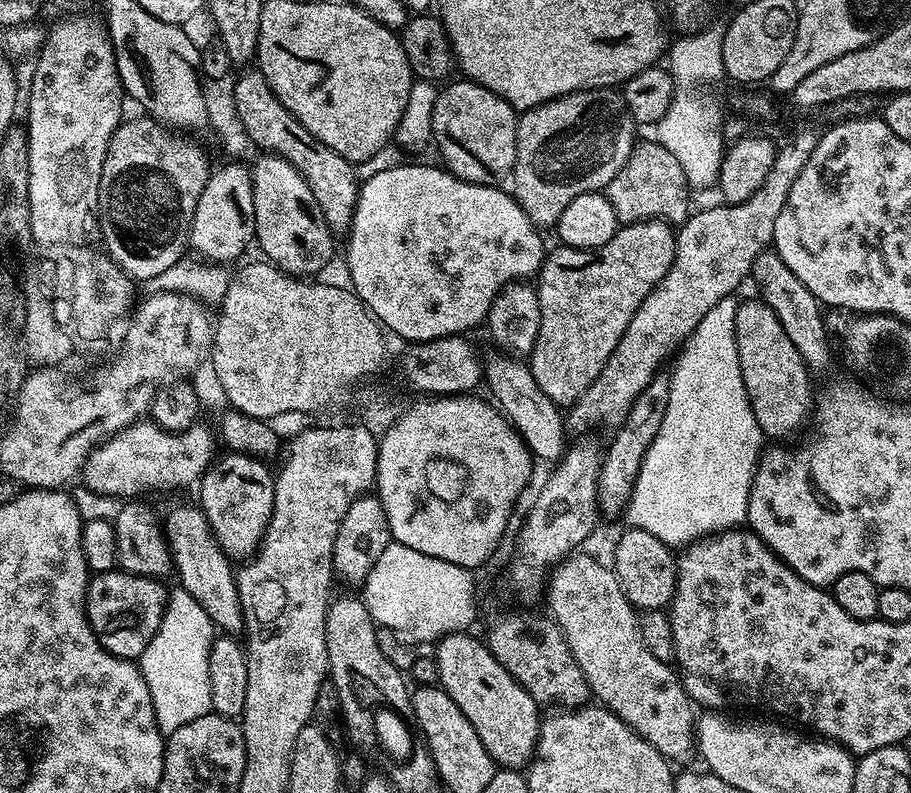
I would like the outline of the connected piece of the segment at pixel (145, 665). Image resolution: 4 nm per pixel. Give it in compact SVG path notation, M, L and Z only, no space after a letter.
M173 587L168 593L158 634L154 634L150 646L146 646L138 661L150 690L156 725L161 733L170 734L178 730L178 726L186 726L186 722L194 722L194 718L202 718L212 711L208 655L213 639L214 625L206 610L190 598L185 588Z

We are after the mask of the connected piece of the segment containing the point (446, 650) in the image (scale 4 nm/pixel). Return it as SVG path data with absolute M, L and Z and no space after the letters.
M467 631L452 632L442 636L434 644L434 655L438 662L438 684L450 698L454 698L454 706L466 714L466 722L474 726L474 734L482 738L482 746L486 746L486 754L496 765L504 770L520 770L531 761L536 754L536 743L540 737L542 712L536 700L525 688L508 673L494 658L483 639L475 640Z

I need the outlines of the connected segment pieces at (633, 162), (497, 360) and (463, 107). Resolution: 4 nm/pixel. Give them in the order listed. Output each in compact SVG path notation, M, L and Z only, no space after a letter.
M649 138L633 147L630 158L622 170L609 182L606 195L614 206L616 219L621 225L637 224L639 220L662 220L673 226L679 226L688 219L688 192L690 185L682 170L682 162L666 150L666 146Z
M508 354L496 355L500 356L492 356L489 360L487 357L484 364L483 379L492 387L491 399L512 421L513 427L523 438L524 445L537 461L559 461L566 451L566 443L564 444L566 420L561 409L550 398L546 398L546 394L542 394L542 390L534 382L531 367L527 363L517 362Z
M460 78L449 88L441 87L432 103L432 132L444 159L443 167L471 184L496 186L507 181L516 165L517 119L517 109L473 80Z

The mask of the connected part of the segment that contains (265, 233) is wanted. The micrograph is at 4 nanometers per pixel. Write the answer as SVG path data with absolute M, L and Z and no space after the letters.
M260 154L260 157L250 164L250 171L254 190L255 243L260 243L261 250L268 255L265 257L288 275L297 278L315 277L315 272L322 271L332 260L334 233L318 206L318 198L314 198L314 190L310 190L306 178L302 178L302 174L298 174L298 170L294 170L294 166L280 156Z

